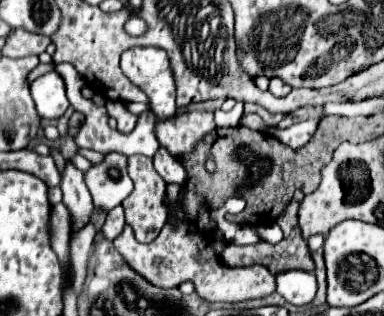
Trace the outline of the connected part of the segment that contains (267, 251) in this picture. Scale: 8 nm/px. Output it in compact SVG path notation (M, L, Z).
M296 191L292 201L288 203L288 207L282 211L282 215L278 217L278 225L284 233L284 239L276 245L270 245L270 243L256 243L256 245L246 245L246 247L238 247L238 245L228 245L224 255L222 255L222 261L224 265L228 267L240 267L240 265L254 265L254 263L260 263L264 267L268 267L270 273L280 273L280 271L290 271L290 269L302 269L302 271L314 271L314 263L312 263L312 257L310 257L310 251L308 251L308 243L306 239L302 237L300 233L300 227L298 227L298 205L300 205L300 199L304 197L302 191Z

